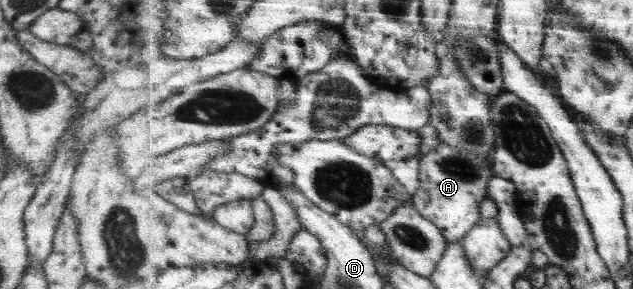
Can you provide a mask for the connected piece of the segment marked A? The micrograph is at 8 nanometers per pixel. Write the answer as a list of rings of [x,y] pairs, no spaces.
[[[442,142],[431,154],[420,159],[420,187],[413,200],[417,210],[442,227],[449,244],[462,242],[464,238],[484,219],[481,203],[489,198],[490,182],[497,176],[493,157],[461,150],[450,142]]]

